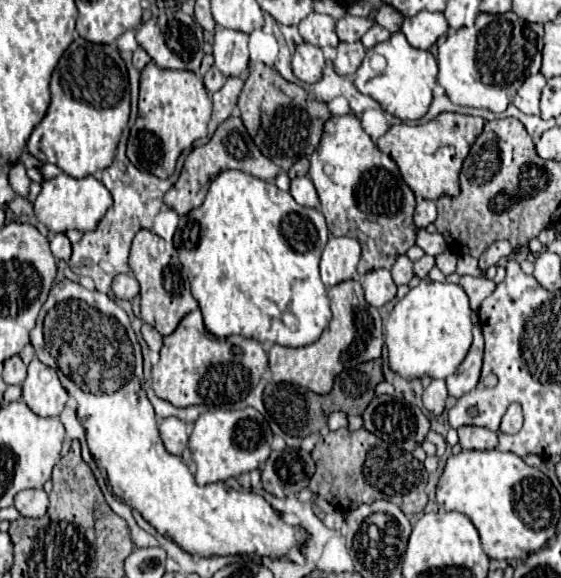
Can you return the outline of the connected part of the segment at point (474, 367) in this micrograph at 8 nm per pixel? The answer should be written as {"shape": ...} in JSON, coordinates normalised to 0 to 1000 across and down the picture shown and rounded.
{"shape":[[[845,559],[841,566],[845,576],[845,590],[841,600],[831,614],[831,621],[824,625],[824,631],[816,635],[816,642],[795,656],[795,670],[799,670],[799,683],[806,687],[824,687],[827,680],[841,676],[856,656],[856,645],[861,628],[863,612],[863,585],[859,569],[852,559]]]}

